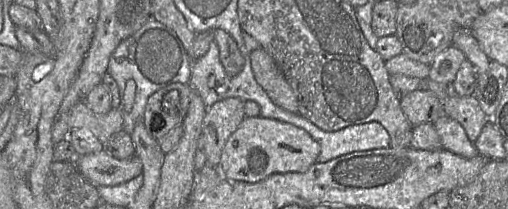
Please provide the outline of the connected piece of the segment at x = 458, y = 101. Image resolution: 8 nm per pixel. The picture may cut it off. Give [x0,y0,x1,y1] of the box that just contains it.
[443,93,490,143]

